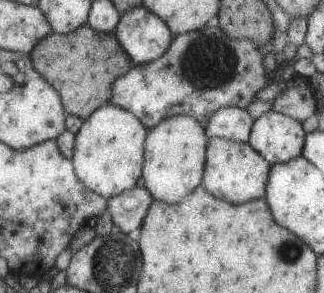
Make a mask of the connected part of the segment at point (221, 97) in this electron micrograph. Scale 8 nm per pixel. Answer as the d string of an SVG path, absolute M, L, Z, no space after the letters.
M205 26L203 29L187 32L172 39L168 50L159 59L133 67L113 81L109 103L130 111L148 129L153 129L171 116L189 116L196 119L206 129L211 116L221 108L246 109L256 100L256 93L273 78L263 67L264 56L253 40L238 40L229 37L220 26Z

